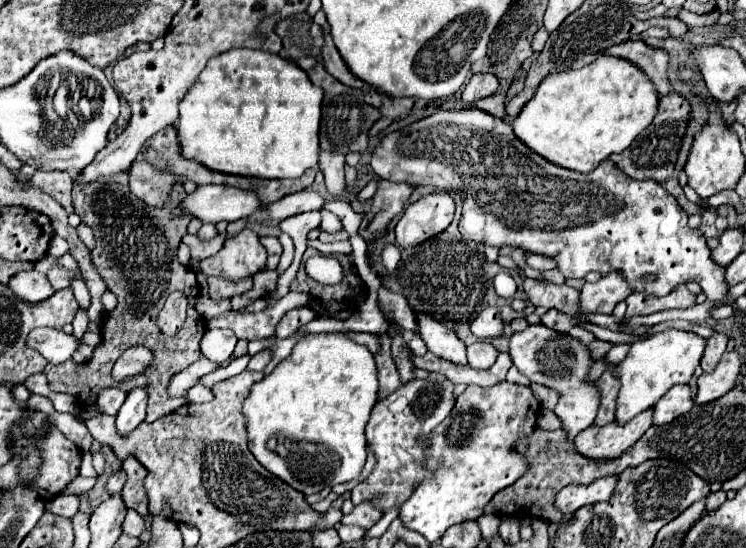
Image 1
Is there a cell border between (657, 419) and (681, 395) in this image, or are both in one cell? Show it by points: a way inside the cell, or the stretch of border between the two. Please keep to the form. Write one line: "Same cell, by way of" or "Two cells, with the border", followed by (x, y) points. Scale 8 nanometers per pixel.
Same cell, by way of (661, 413)

